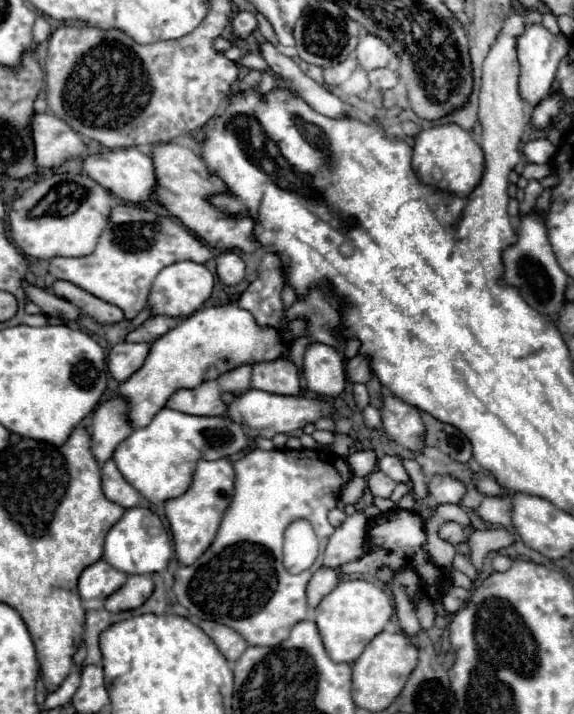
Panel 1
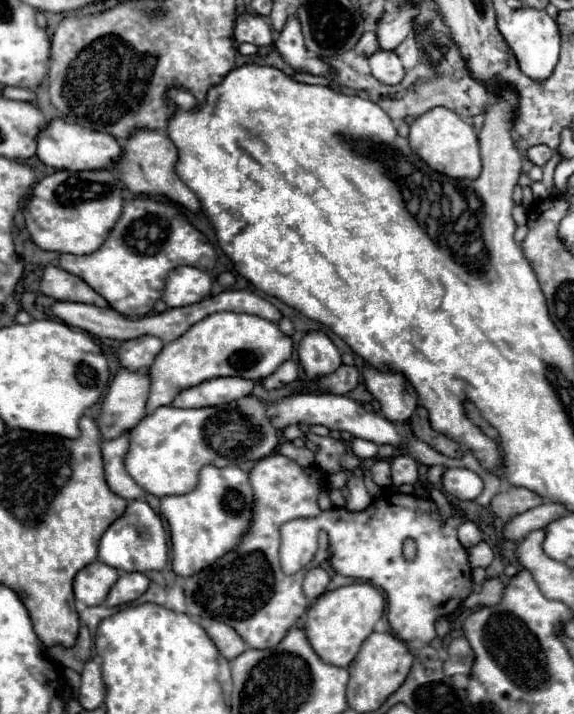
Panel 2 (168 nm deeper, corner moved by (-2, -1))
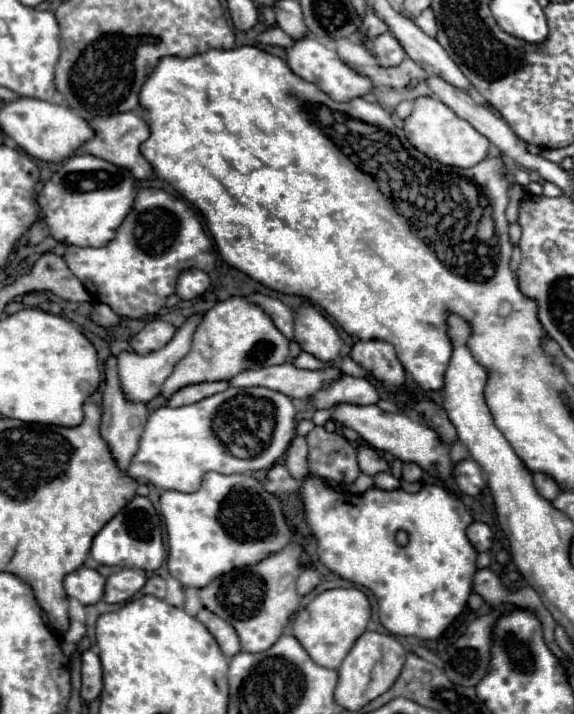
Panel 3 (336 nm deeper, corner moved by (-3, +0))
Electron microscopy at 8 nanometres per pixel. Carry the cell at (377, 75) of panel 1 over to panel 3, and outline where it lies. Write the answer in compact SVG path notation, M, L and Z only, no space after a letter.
M388 32L386 34L380 34L378 38L372 40L374 42L374 54L376 54L376 62L382 66L382 68L392 68L392 66L398 66L406 54L402 50L402 46L398 44L398 40L394 36L390 36Z

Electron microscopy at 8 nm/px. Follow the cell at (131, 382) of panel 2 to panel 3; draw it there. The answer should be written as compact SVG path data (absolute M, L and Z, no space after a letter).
M190 316L188 322L178 328L176 336L158 352L152 352L152 354L146 354L146 356L140 356L136 352L122 352L118 356L118 378L120 378L120 384L122 384L122 392L126 394L126 398L130 398L130 402L150 402L152 398L158 396L158 390L162 386L162 382L168 378L168 374L172 372L174 364L184 358L184 354L190 350L190 342L192 342L192 334L196 330L200 322L200 316Z

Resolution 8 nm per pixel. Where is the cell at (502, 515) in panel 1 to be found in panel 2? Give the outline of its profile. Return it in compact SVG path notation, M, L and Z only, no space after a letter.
M511 487L505 493L499 493L497 497L493 497L491 501L491 509L493 513L497 513L503 521L519 515L521 511L529 511L537 505L543 503L543 497L539 497L537 493L525 489L525 487Z

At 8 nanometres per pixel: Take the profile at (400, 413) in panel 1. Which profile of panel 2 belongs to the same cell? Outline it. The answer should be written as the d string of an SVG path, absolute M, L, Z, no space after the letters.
M367 365L363 369L363 379L369 393L381 403L381 413L389 421L403 423L413 415L417 407L417 395L403 373L381 371Z

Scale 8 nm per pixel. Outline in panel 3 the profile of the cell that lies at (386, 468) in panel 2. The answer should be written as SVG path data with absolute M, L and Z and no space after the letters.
M362 446L358 450L358 464L360 464L360 470L368 476L376 476L376 474L388 470L388 462L384 458L380 458L374 448L368 448L368 446Z

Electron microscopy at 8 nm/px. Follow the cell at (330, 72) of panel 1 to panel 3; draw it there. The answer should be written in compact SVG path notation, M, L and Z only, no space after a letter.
M368 14L362 22L362 30L366 30L366 34L370 34L370 40L374 40L376 36L388 32L388 26L376 14Z

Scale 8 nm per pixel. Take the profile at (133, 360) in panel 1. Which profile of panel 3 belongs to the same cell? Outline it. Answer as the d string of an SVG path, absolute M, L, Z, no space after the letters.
M154 320L154 322L148 322L144 326L144 330L138 332L130 340L130 346L136 354L150 354L150 352L156 352L162 346L166 346L166 342L170 342L170 338L174 338L174 334L176 334L176 328L172 324Z

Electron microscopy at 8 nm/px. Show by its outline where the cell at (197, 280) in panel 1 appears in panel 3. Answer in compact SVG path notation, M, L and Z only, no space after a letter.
M190 268L178 276L176 296L182 300L192 300L192 298L198 298L200 294L204 294L208 290L208 286L210 286L210 276L202 270Z

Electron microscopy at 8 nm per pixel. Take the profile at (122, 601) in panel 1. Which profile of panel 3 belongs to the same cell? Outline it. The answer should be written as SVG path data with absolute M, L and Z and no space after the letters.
M124 568L114 572L108 582L106 582L106 590L104 590L104 602L108 604L120 604L130 600L146 582L146 574L134 568Z

